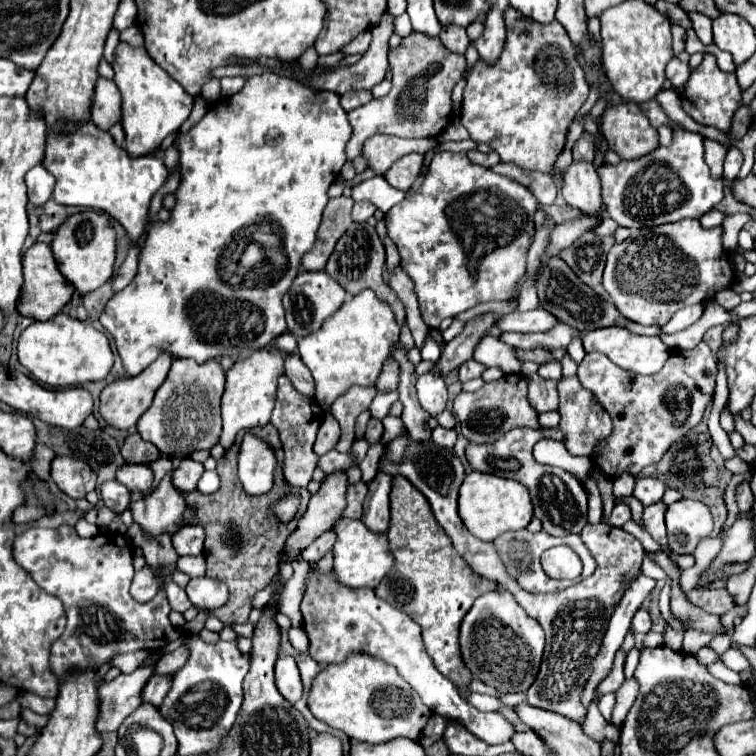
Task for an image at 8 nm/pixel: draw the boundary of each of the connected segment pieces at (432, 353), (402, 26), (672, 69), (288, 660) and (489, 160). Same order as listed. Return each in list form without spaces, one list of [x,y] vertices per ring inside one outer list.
[[[428,335],[428,341],[426,341],[426,345],[422,347],[422,361],[432,361],[432,363],[436,363],[440,359],[440,347],[430,339],[430,335]]]
[[[406,13],[400,15],[400,17],[396,17],[396,21],[394,21],[394,31],[396,31],[400,37],[412,35],[412,25],[410,25],[410,19],[408,19]]]
[[[674,57],[672,63],[666,67],[666,77],[672,81],[672,85],[674,85],[676,89],[690,79],[690,73],[692,73],[690,65],[684,63],[684,61],[680,61],[680,59],[676,59],[676,57]]]
[[[278,655],[278,661],[276,661],[276,687],[282,693],[282,697],[288,699],[290,703],[300,699],[302,681],[300,681],[300,673],[298,673],[294,657]]]
[[[470,151],[470,153],[468,153],[468,157],[470,157],[470,161],[478,163],[478,165],[484,165],[484,167],[494,167],[494,165],[498,165],[498,163],[500,163],[500,157],[498,157],[494,151],[490,151],[490,153]]]

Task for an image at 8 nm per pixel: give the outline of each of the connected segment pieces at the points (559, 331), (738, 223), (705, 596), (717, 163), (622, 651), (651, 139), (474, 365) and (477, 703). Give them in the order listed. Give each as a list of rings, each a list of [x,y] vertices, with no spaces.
[[[558,323],[554,329],[550,329],[548,333],[504,333],[500,339],[512,347],[520,347],[520,349],[560,349],[560,347],[568,347],[570,345],[570,337],[582,337],[582,331],[576,331],[572,327],[568,327],[566,323]]]
[[[728,215],[722,221],[722,245],[726,251],[734,251],[738,247],[738,233],[750,221],[748,215]]]
[[[696,587],[688,595],[694,605],[698,605],[700,609],[704,609],[706,613],[712,613],[712,615],[724,615],[736,605],[734,595],[730,595],[726,587],[722,587],[722,589]]]
[[[704,139],[704,147],[706,147],[706,163],[710,165],[711,177],[722,178],[726,149],[718,141],[710,141],[710,139]]]
[[[630,631],[628,635],[626,635],[626,639],[624,639],[624,643],[622,643],[622,647],[616,651],[616,659],[614,659],[614,669],[610,671],[610,675],[600,683],[600,687],[598,687],[598,697],[596,697],[596,701],[602,697],[602,695],[606,695],[606,693],[614,693],[614,691],[618,691],[620,689],[620,685],[624,683],[624,659],[626,659],[626,655],[628,655],[628,651],[634,647],[634,633]]]
[[[636,103],[612,105],[602,117],[602,129],[604,129],[604,135],[606,135],[610,149],[614,153],[618,153],[622,159],[640,159],[640,157],[644,157],[650,151],[656,151],[660,147],[658,131],[652,129],[650,121],[646,119],[646,115],[640,111],[640,107]]]
[[[470,359],[470,361],[466,361],[466,363],[460,367],[458,373],[460,373],[460,381],[466,383],[466,381],[470,381],[470,379],[478,379],[478,377],[482,377],[484,371],[486,371],[486,365],[482,365],[482,363]]]
[[[472,693],[472,695],[468,697],[468,701],[470,701],[470,705],[474,705],[474,707],[480,709],[480,711],[494,711],[494,713],[498,713],[498,711],[504,707],[496,697],[480,695],[480,693]]]

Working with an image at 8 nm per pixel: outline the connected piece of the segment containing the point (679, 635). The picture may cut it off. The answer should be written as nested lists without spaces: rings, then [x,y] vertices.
[[[681,621],[682,629],[680,631],[664,632],[664,644],[672,649],[672,651],[680,651],[682,649],[682,641],[685,632],[688,631],[688,626],[684,621]]]

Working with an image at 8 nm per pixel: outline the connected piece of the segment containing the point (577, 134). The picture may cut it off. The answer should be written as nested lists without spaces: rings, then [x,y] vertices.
[[[582,121],[573,122],[567,132],[565,149],[571,150],[576,141],[581,137],[584,131],[584,123]]]

